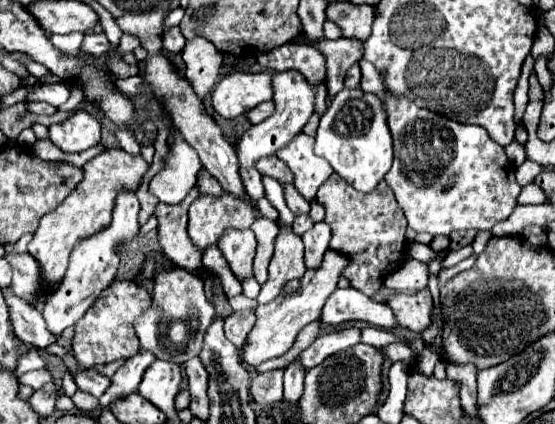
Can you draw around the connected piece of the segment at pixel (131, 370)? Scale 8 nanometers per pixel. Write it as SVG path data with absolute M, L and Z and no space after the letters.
M138 352L136 356L128 358L118 370L116 374L110 378L110 388L102 394L100 398L100 406L102 408L110 408L112 402L126 398L134 392L138 392L138 384L142 380L142 374L146 370L146 366L150 366L150 362L154 362L156 358L152 354L142 354Z

